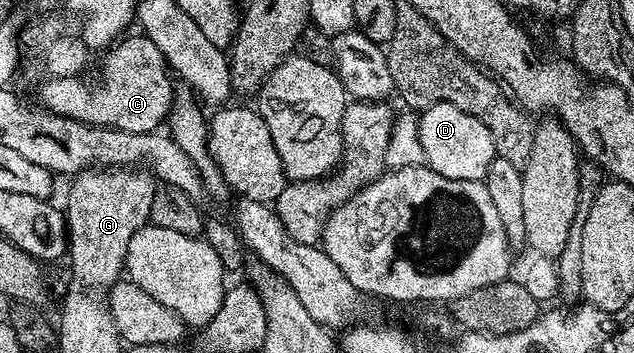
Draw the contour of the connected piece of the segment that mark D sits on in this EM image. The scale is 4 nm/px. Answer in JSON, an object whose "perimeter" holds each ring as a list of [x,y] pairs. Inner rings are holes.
{"perimeter":[[[438,103],[423,110],[418,117],[419,135],[428,168],[446,175],[446,179],[483,181],[496,156],[496,144],[486,127],[474,115],[454,107],[454,103]]]}

